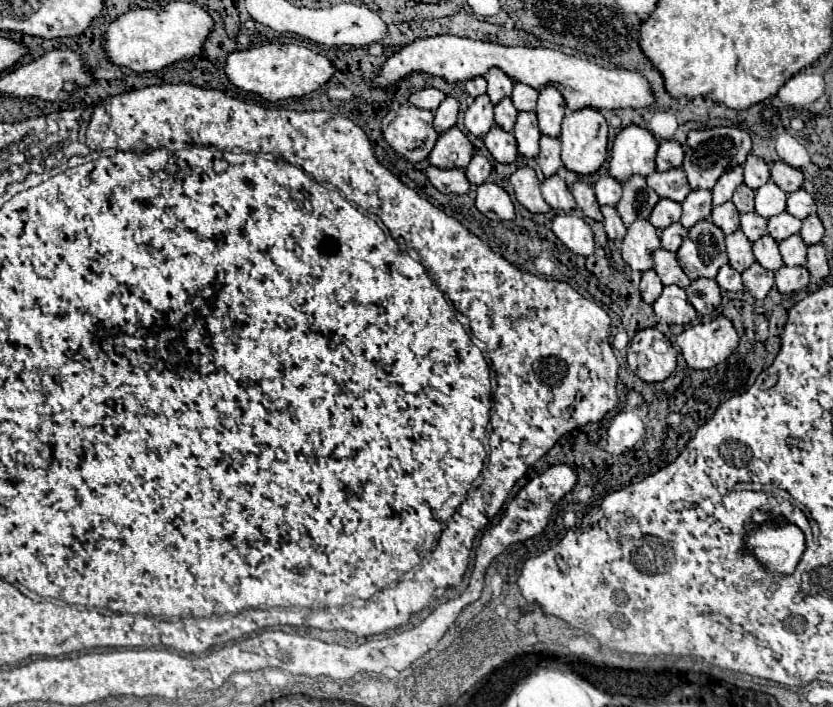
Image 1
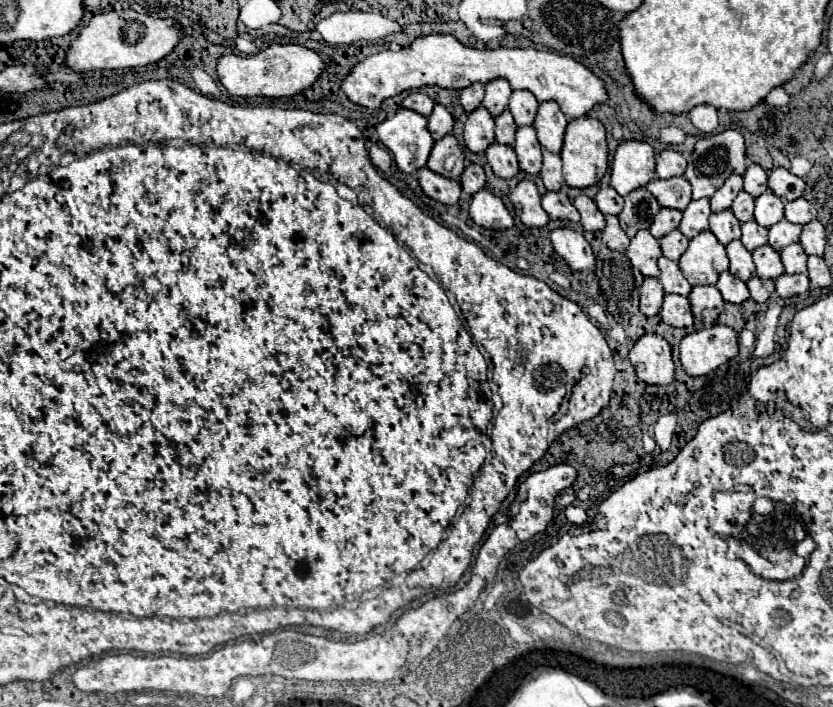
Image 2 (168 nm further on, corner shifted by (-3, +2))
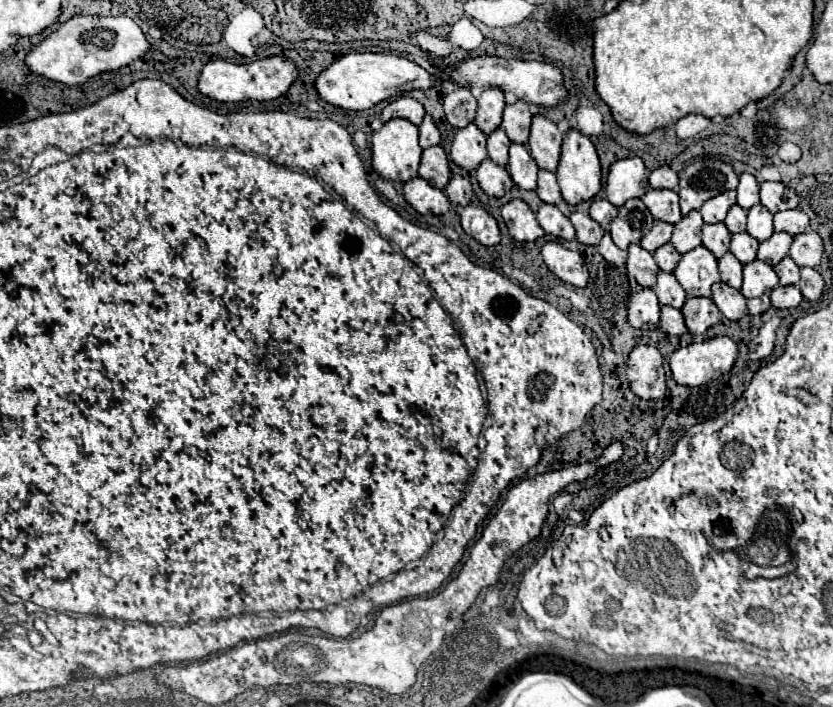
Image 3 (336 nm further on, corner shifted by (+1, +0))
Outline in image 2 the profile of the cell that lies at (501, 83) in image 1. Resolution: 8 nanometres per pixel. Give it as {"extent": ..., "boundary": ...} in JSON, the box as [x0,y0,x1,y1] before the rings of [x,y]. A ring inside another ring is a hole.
{"extent":[483,79,511,117],"boundary":[[[493,79],[485,85],[483,107],[489,109],[493,117],[497,117],[507,109],[509,97],[511,97],[511,85],[505,79]]]}

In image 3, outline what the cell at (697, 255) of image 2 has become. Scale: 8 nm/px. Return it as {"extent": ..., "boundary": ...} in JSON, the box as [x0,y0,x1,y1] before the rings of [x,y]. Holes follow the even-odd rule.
{"extent":[673,245,719,297],"boundary":[[[699,245],[681,255],[673,273],[689,297],[711,297],[711,285],[719,281],[717,257]]]}

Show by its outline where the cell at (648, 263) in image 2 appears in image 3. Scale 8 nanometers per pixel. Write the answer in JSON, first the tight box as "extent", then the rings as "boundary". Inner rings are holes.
{"extent":[627,243,659,287],"boundary":[[[639,243],[629,245],[629,259],[627,259],[627,271],[637,279],[641,287],[653,287],[655,275],[659,271],[659,265],[653,259],[653,253],[643,249]]]}

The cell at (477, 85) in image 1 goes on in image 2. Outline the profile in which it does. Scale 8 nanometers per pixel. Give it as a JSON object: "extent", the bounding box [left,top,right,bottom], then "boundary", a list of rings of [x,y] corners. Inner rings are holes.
{"extent":[459,83,485,113],"boundary":[[[475,83],[475,85],[471,85],[471,87],[461,89],[461,97],[459,97],[461,107],[463,107],[467,113],[475,111],[475,109],[481,105],[481,101],[483,101],[483,91],[485,91],[485,87],[483,87],[481,83]]]}

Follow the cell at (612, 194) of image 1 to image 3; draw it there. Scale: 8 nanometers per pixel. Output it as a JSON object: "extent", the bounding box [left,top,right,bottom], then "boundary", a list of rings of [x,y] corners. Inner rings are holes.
{"extent":[589,197,617,229],"boundary":[[[597,197],[597,199],[593,199],[593,203],[591,203],[589,215],[591,215],[603,229],[607,229],[609,223],[611,223],[611,219],[617,217],[617,207],[615,207],[613,203],[609,203],[607,199]]]}

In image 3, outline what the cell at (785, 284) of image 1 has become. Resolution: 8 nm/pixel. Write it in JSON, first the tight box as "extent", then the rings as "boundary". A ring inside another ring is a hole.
{"extent":[771,285,803,309],"boundary":[[[777,285],[773,291],[771,291],[771,303],[773,307],[777,309],[791,309],[791,307],[797,307],[803,299],[799,287],[795,285]]]}

